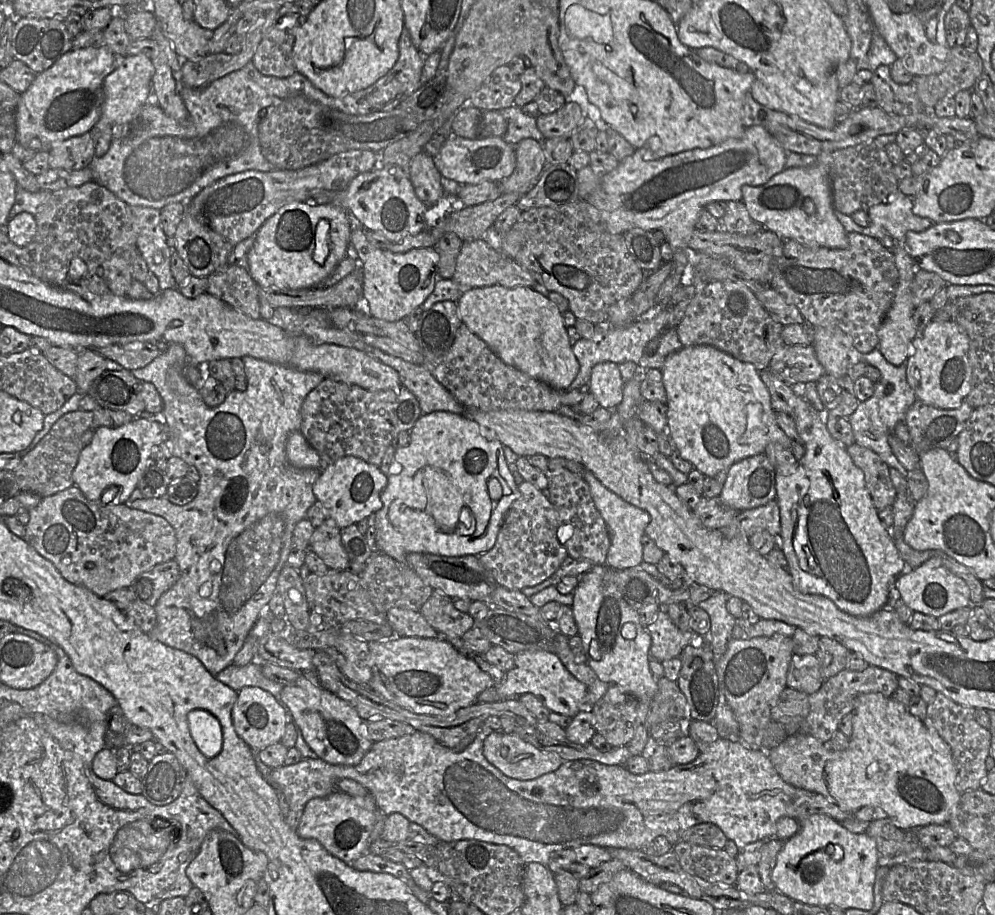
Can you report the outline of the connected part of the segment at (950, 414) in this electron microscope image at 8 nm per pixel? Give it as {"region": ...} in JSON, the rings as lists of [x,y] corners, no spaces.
{"region":[[[917,399],[910,406],[905,416],[911,447],[919,455],[934,448],[946,449],[953,440],[957,439],[973,410],[974,408],[969,405],[966,399],[959,408],[953,409],[937,408]]]}

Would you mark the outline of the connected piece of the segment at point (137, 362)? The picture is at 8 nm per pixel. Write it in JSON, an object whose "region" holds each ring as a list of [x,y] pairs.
{"region":[[[131,342],[128,344],[111,345],[100,349],[91,350],[95,350],[99,355],[104,357],[105,359],[109,359],[120,364],[123,367],[123,369],[131,371],[134,369],[145,367],[156,357],[158,357],[163,351],[165,351],[167,347],[168,344],[165,342],[156,342],[155,346],[146,346],[144,342]]]}

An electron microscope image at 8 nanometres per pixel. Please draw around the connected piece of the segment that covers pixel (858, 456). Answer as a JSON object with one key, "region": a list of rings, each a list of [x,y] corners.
{"region":[[[857,444],[846,447],[854,463],[863,471],[866,486],[877,510],[892,507],[897,491],[885,461],[873,450]]]}

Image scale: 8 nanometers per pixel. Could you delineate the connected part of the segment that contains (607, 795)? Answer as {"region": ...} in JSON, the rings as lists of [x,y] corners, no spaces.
{"region":[[[296,726],[296,734],[297,740],[295,747],[301,753],[302,759],[296,764],[283,765],[276,769],[272,769],[271,779],[269,781],[280,793],[283,794],[291,809],[304,810],[304,807],[309,800],[330,795],[337,790],[337,782],[340,779],[349,778],[357,781],[368,790],[368,792],[374,797],[378,809],[386,816],[392,813],[400,813],[410,822],[421,825],[437,840],[448,843],[454,843],[463,839],[475,839],[493,844],[506,845],[519,854],[525,865],[531,862],[537,862],[548,867],[548,862],[550,861],[550,856],[553,852],[566,848],[575,849],[586,844],[597,845],[605,848],[626,848],[630,850],[639,850],[651,844],[658,836],[663,836],[674,846],[680,842],[681,835],[686,830],[701,823],[712,823],[718,826],[728,840],[735,842],[739,852],[750,843],[775,837],[777,821],[781,817],[797,818],[798,808],[813,794],[807,790],[797,788],[786,783],[774,768],[765,750],[749,748],[740,740],[720,737],[704,751],[702,751],[694,761],[687,764],[674,765],[672,768],[665,771],[648,771],[642,775],[636,775],[630,773],[625,767],[623,767],[623,765],[605,765],[593,760],[575,760],[563,762],[560,768],[556,771],[544,774],[536,779],[518,780],[507,777],[487,761],[483,755],[483,740],[486,737],[483,733],[477,733],[475,739],[462,751],[454,751],[444,746],[430,734],[416,730],[412,734],[374,742],[357,765],[334,765],[325,762],[315,756],[314,752],[305,742],[302,732],[298,726]]]}

